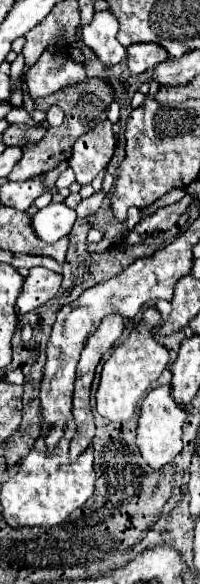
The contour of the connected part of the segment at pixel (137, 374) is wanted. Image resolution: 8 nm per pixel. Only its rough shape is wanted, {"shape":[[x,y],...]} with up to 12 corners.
{"shape":[[138,322],[104,362],[98,414],[130,420],[168,350]]}

